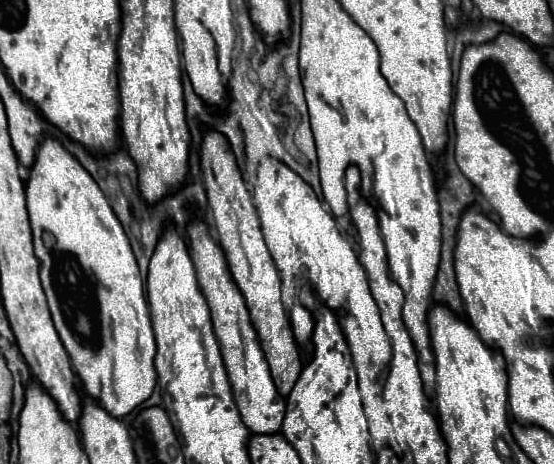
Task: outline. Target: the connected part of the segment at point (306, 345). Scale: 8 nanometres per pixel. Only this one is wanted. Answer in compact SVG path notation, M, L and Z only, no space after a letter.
M296 302L290 310L290 322L292 322L294 338L300 344L306 362L310 362L314 358L314 344L310 340L310 332L314 332L314 316L310 316L310 312L306 312L306 308L302 308L302 304Z

